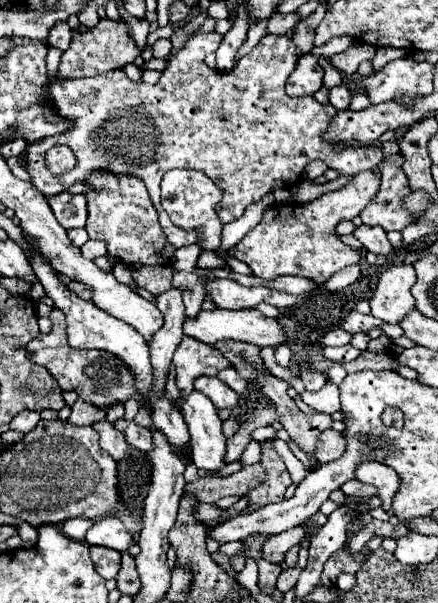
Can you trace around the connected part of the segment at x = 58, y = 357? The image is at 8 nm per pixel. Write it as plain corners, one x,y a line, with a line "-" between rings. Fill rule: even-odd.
58,308
52,310
50,314
52,320
52,330
48,334
36,336
32,342
28,342
28,356
36,364
44,366
60,384
62,390
74,390
78,396
94,406
110,406
116,402
126,402
128,398
136,396
134,390
134,376
118,360
116,356
110,356
108,352
102,350
74,350
66,344
66,320

